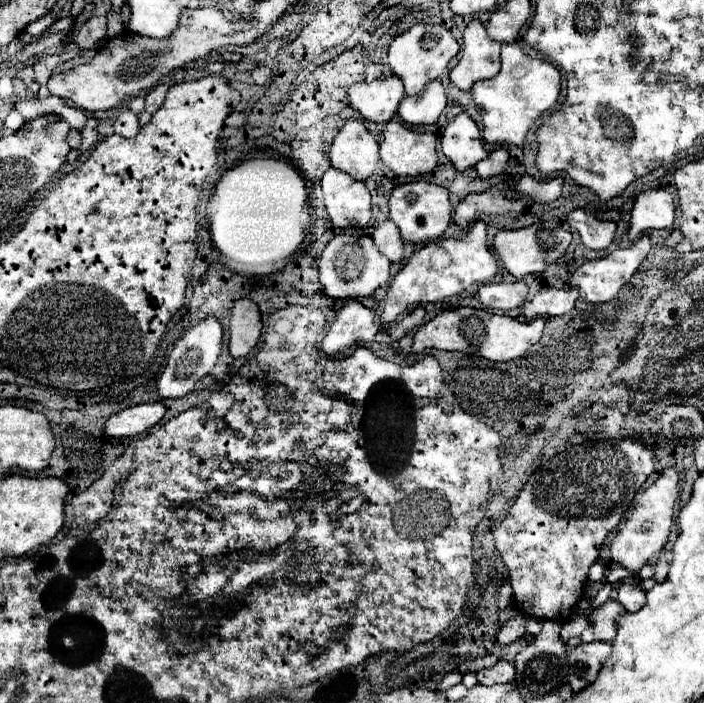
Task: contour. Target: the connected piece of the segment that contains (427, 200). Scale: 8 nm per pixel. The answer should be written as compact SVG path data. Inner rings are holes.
M409 182L395 186L389 198L389 210L391 210L389 218L397 224L401 238L409 244L425 244L443 236L443 232L451 224L451 212L453 212L447 190L431 182Z

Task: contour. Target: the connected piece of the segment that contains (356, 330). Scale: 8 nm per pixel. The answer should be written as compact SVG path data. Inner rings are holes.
M355 300L339 310L321 348L329 356L339 356L347 348L369 342L385 342L387 337L389 334L387 336L385 330L375 324L375 314Z

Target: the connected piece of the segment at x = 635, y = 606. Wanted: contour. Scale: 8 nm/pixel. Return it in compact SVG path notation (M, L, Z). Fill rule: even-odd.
M623 582L619 584L619 602L625 606L627 612L637 612L645 606L645 592L639 588L639 584Z

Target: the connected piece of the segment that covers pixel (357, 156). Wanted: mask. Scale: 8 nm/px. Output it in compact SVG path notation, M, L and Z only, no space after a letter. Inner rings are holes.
M359 120L347 122L333 140L331 166L355 180L367 180L379 162L379 144Z

